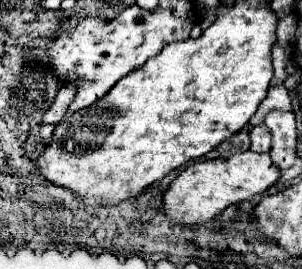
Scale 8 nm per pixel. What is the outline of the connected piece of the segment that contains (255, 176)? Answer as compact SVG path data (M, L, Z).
M245 150L223 160L201 160L187 166L169 186L169 190L163 196L165 214L175 224L203 224L205 220L211 220L217 214L221 214L227 206L249 200L255 194L263 194L279 180L279 176L281 172L273 164L269 152L259 154L253 150Z

